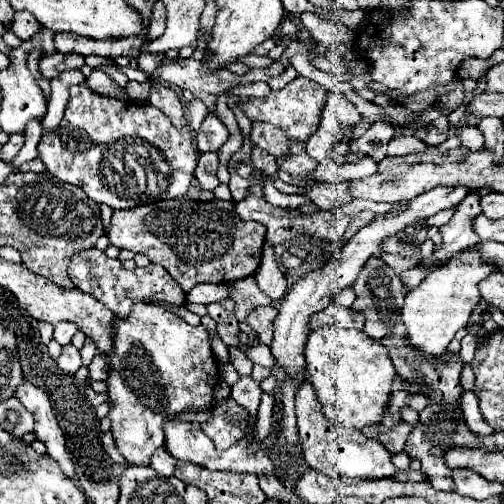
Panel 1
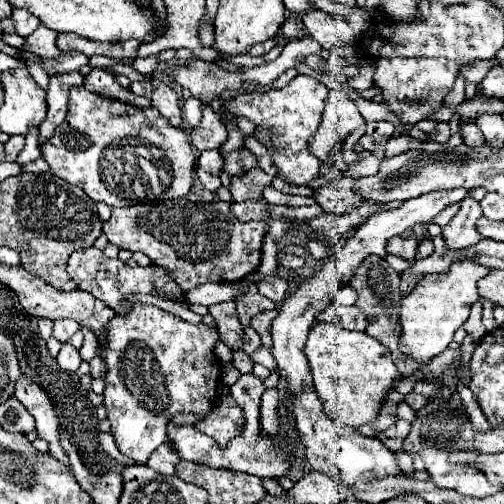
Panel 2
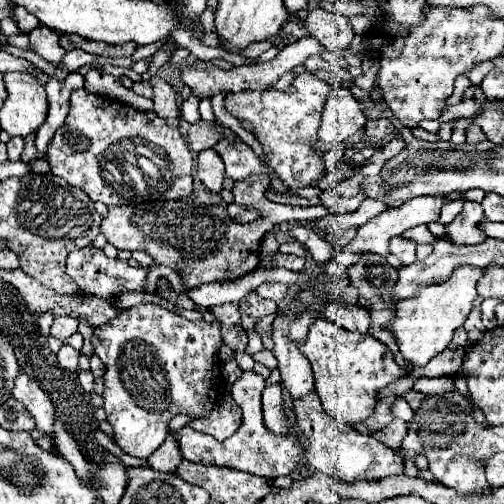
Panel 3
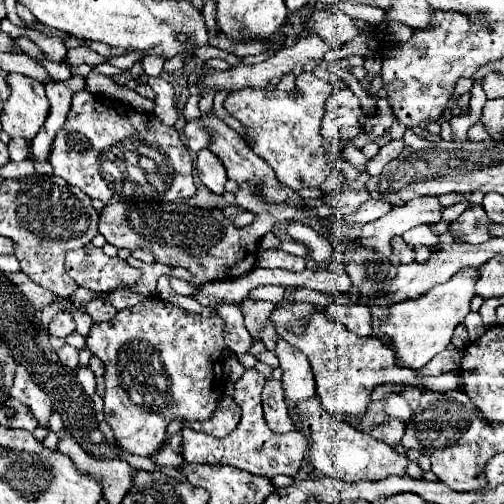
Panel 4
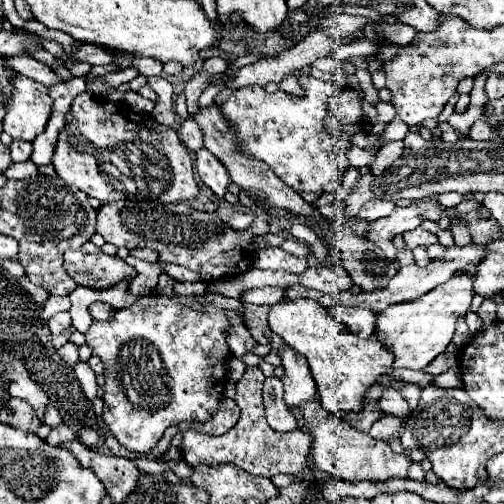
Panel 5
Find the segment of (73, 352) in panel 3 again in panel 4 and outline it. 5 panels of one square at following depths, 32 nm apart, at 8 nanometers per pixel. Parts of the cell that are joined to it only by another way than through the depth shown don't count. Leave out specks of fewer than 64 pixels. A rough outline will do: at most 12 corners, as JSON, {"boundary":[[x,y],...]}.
{"boundary":[[70,344],[58,350],[58,358],[64,366],[78,366],[78,350]]}

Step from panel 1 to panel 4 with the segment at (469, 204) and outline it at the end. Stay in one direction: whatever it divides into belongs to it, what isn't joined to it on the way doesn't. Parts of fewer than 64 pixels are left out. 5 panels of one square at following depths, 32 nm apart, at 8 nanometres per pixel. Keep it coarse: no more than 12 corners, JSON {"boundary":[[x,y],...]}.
{"boundary":[[474,204],[450,224],[454,236],[470,244],[490,238],[492,220]]}

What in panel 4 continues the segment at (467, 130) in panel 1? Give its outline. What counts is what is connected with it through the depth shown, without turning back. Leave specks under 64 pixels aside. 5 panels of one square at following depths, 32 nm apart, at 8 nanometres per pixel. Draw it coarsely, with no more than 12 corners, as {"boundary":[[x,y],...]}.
{"boundary":[[480,124],[468,130],[470,140],[492,140],[486,126]]}

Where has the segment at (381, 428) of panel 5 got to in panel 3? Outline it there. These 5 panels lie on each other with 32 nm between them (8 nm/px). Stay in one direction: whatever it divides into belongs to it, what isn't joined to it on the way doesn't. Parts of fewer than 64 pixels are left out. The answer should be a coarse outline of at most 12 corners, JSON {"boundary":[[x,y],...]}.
{"boundary":[[394,418],[386,428],[372,432],[376,440],[398,450],[408,432],[404,420]]}

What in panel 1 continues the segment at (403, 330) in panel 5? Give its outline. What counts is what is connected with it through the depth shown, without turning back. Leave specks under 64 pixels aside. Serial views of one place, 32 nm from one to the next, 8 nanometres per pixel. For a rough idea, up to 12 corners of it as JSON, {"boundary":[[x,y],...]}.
{"boundary":[[474,248],[430,272],[402,306],[406,340],[440,356],[492,270]]}

